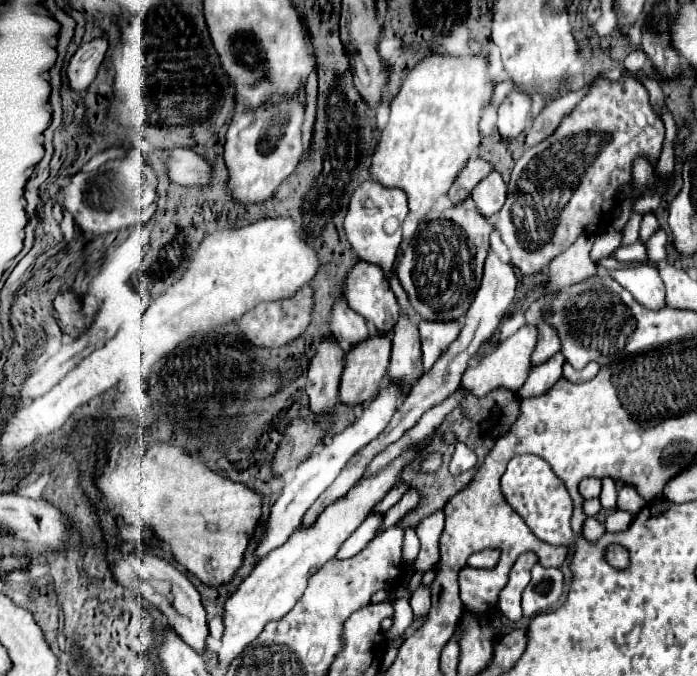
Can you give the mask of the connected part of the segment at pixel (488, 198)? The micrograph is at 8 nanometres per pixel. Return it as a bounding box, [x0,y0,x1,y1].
[471,171,507,217]

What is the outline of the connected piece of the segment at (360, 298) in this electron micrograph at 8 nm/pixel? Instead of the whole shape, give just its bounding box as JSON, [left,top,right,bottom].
[347,261,399,335]

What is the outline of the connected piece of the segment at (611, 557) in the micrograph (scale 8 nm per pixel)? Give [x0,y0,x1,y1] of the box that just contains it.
[605,545,629,569]

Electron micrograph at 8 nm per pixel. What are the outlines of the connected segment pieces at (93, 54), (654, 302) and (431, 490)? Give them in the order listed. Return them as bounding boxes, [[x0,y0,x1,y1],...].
[[67,37,107,91],[609,265,665,309],[399,441,477,529]]

